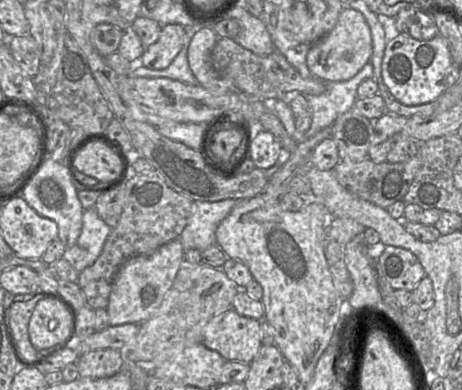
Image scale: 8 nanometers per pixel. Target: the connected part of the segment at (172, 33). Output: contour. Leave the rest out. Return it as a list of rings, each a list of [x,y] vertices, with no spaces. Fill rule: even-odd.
[[[180,24],[162,25],[158,40],[145,48],[141,61],[150,69],[167,68],[181,51],[185,38],[185,27]]]

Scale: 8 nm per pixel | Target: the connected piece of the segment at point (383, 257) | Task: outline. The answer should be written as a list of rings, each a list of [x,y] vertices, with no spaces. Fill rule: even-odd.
[[[386,246],[374,262],[378,279],[392,289],[413,291],[426,276],[419,259],[409,250]]]

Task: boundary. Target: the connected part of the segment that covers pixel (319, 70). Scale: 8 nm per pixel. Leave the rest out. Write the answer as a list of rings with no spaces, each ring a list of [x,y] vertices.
[[[344,8],[333,29],[311,45],[306,58],[313,77],[323,82],[342,82],[354,77],[372,55],[372,37],[365,17],[356,9]]]

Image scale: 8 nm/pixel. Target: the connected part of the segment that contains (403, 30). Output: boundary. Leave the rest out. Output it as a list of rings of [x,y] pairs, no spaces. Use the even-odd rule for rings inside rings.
[[[404,7],[393,17],[400,34],[407,34],[417,40],[429,40],[439,35],[439,29],[433,18],[433,13],[425,12],[422,7]]]

